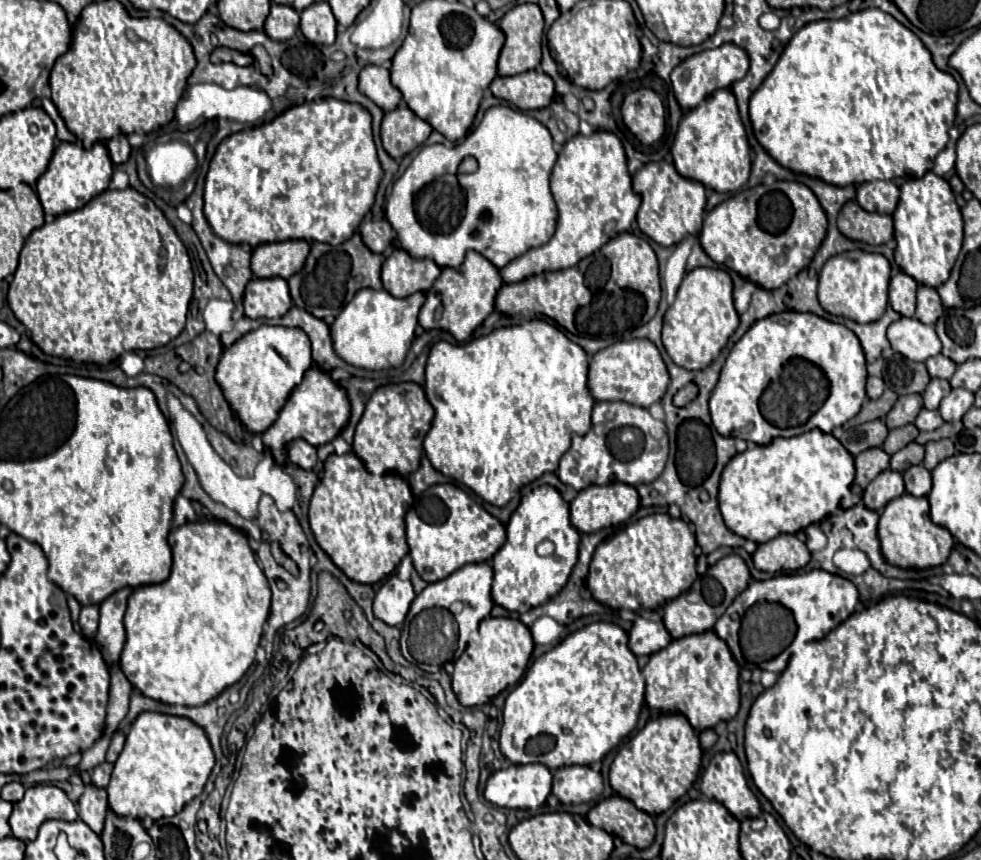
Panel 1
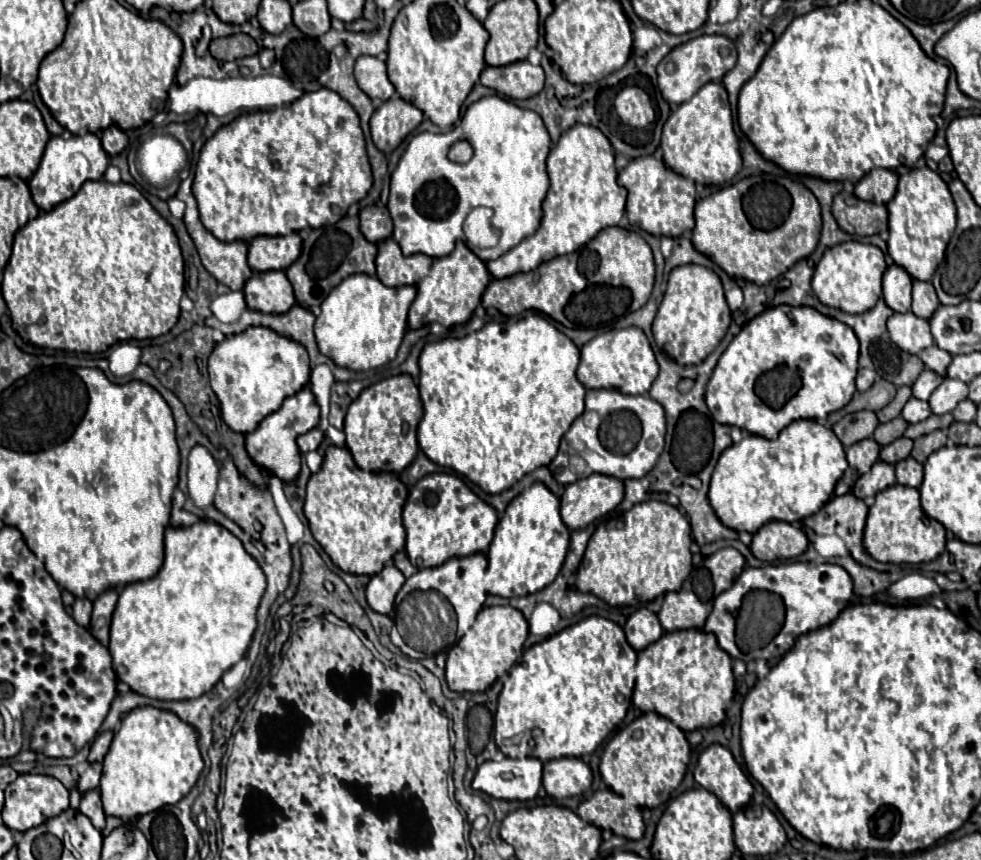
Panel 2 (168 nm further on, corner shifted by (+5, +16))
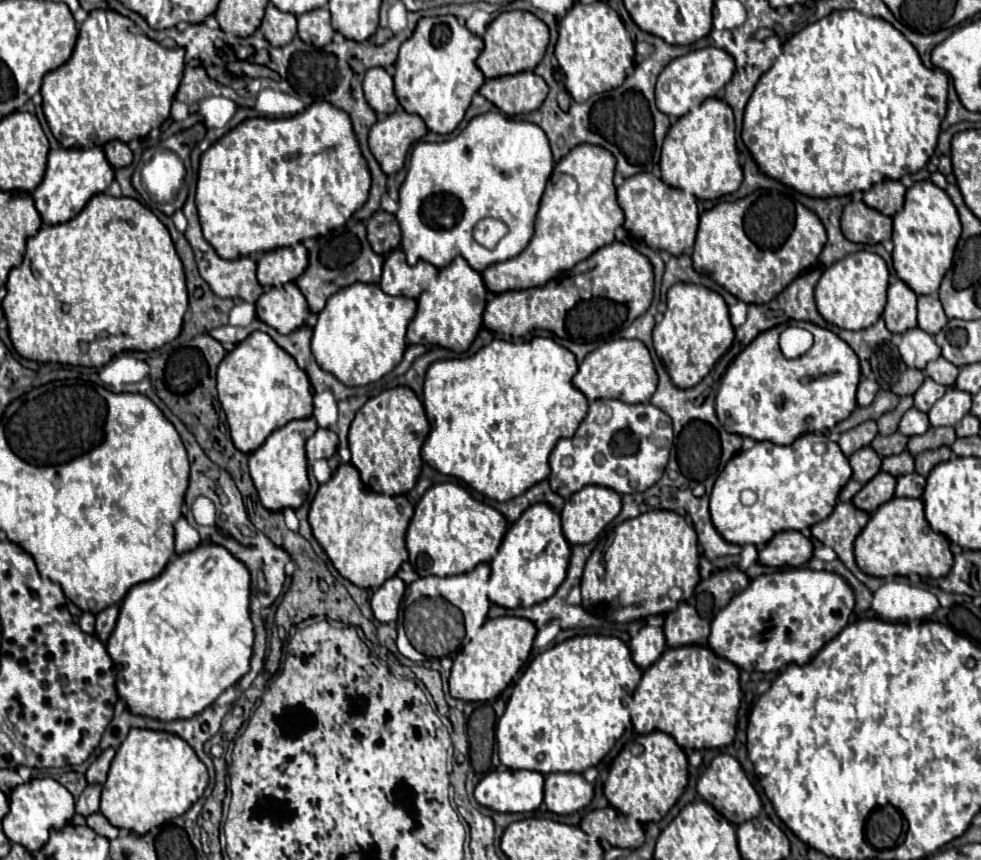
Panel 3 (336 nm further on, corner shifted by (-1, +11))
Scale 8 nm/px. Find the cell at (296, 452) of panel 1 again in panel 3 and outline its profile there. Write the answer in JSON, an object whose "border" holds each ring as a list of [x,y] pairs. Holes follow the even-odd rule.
{"border":[[[317,429],[311,439],[307,439],[307,459],[329,459],[337,451],[337,435],[331,429]]]}

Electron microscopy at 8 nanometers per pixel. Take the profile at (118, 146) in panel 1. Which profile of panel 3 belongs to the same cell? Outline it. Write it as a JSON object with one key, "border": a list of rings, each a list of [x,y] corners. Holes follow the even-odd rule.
{"border":[[[109,141],[109,143],[105,143],[103,145],[103,153],[105,153],[105,157],[107,157],[107,161],[109,161],[109,165],[113,169],[127,167],[133,161],[131,149],[125,143],[121,143],[121,141]]]}

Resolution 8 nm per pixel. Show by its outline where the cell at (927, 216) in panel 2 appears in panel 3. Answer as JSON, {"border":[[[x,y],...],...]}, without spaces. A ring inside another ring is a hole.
{"border":[[[917,181],[905,195],[905,207],[893,217],[893,269],[917,295],[937,295],[943,275],[953,265],[962,225],[951,199],[931,181]]]}

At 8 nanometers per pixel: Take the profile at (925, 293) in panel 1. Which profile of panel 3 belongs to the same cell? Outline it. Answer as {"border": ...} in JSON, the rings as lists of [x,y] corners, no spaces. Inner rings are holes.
{"border":[[[921,295],[917,299],[917,305],[919,305],[919,315],[917,315],[919,329],[923,329],[929,335],[937,335],[947,325],[947,315],[941,307],[941,301],[931,295]]]}

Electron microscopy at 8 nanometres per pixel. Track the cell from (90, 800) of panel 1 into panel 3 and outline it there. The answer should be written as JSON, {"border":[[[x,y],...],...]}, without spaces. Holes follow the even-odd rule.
{"border":[[[95,813],[95,815],[89,815],[87,817],[87,825],[95,831],[95,833],[101,833],[103,837],[107,837],[109,841],[111,839],[115,839],[117,837],[117,833],[119,833],[119,829],[117,827],[113,827],[101,813]]]}

